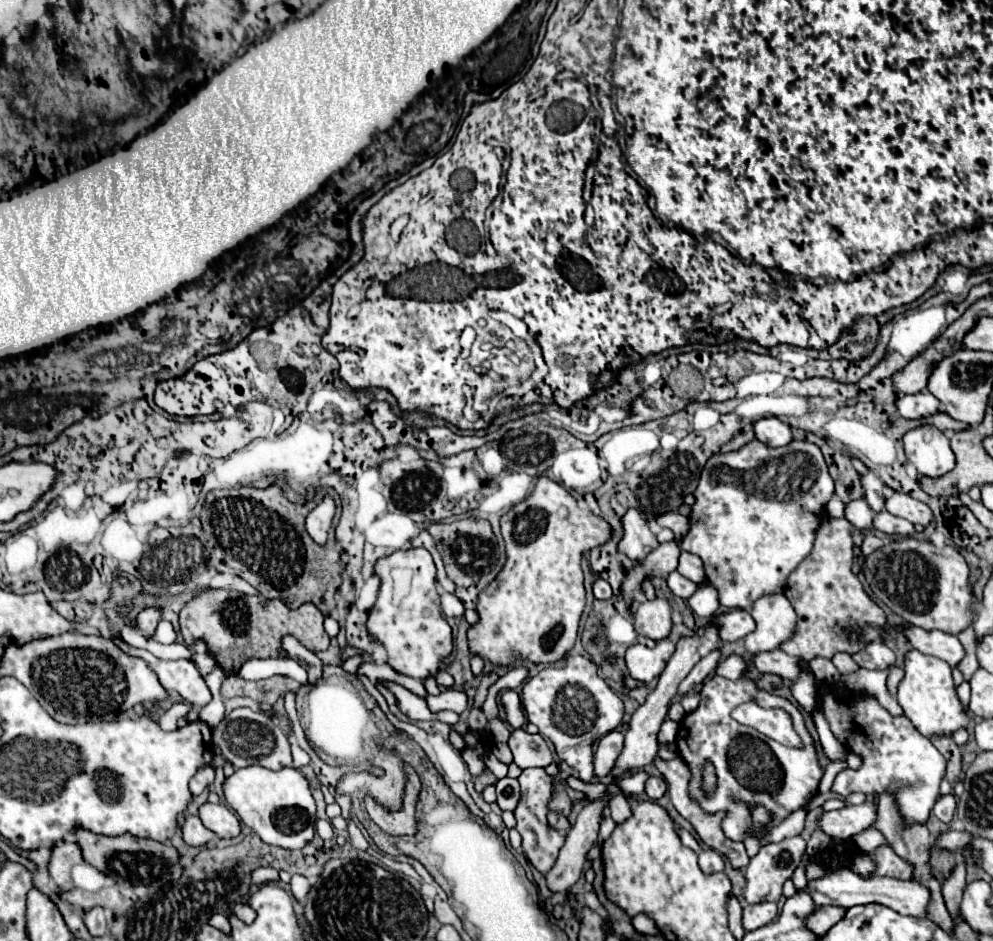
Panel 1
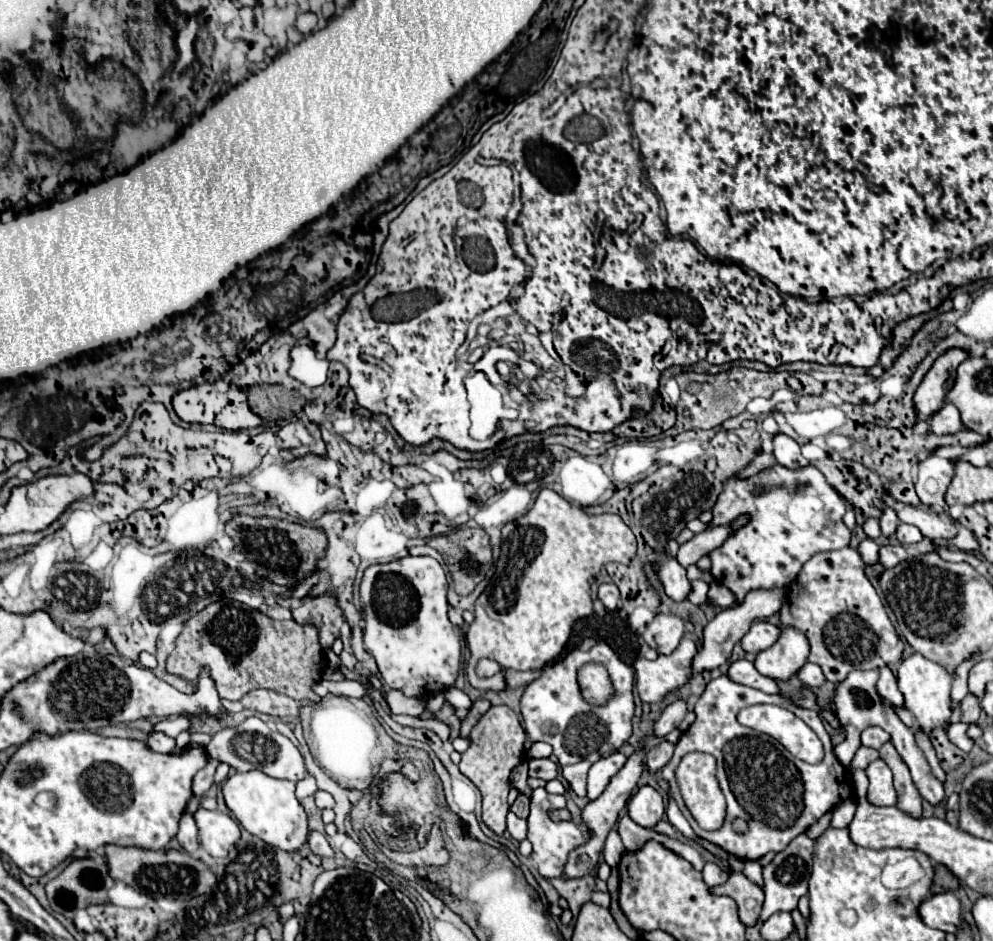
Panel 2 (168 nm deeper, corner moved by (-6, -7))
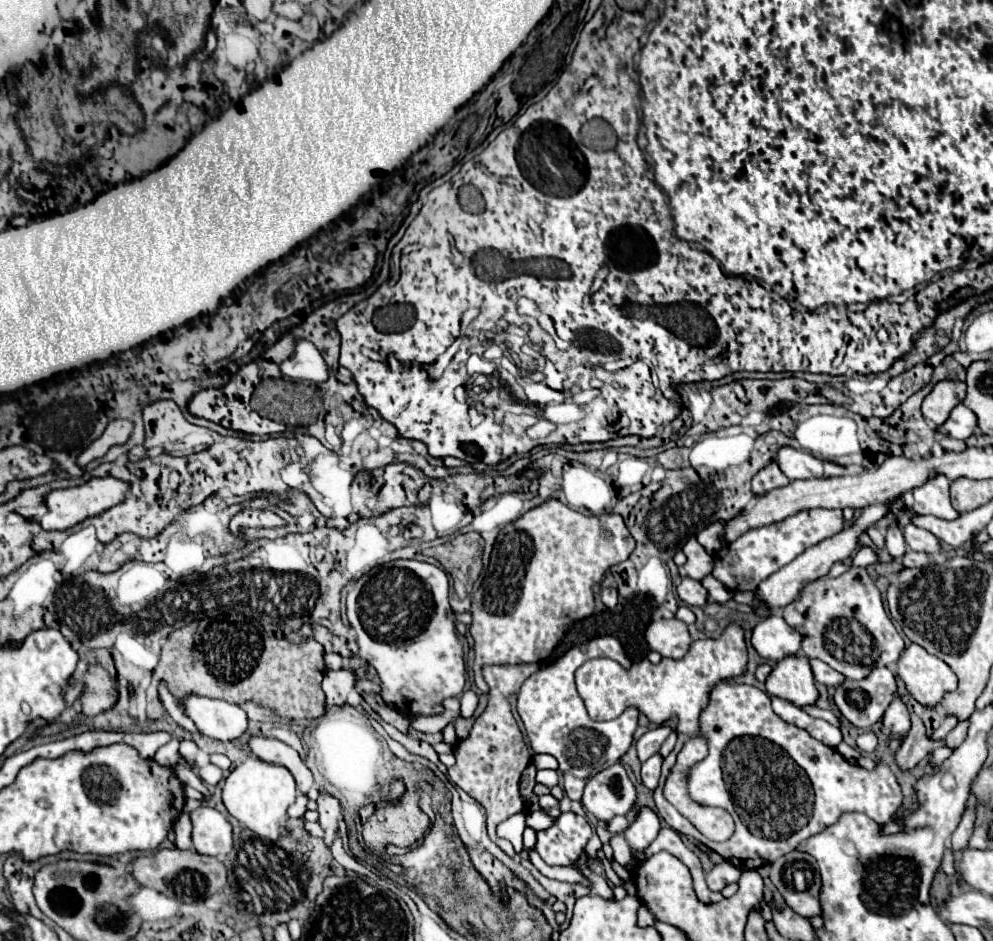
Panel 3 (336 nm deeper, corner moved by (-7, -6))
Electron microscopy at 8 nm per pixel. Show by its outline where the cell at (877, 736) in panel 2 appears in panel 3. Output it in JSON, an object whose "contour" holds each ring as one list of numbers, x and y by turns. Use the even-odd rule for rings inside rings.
{"contour":[[895,694,891,706,887,708,885,716,883,716,883,726,891,732,891,734,907,734,909,732,909,710,905,706,905,702,901,700,899,694]]}

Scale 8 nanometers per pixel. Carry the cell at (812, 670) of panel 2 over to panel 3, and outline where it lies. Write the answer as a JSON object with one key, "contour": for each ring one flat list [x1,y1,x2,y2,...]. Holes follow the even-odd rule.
{"contour":[[811,660,811,670,813,670,815,680,821,682,821,684,825,684,825,686,839,686,845,680,845,676,841,676,839,672,835,672,833,668,829,668,821,660]]}

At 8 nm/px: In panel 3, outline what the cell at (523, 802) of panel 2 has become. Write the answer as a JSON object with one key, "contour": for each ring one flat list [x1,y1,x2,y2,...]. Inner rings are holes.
{"contour":[[527,812,527,826,531,826,533,830,543,830,549,828,555,820,549,818,545,812]]}

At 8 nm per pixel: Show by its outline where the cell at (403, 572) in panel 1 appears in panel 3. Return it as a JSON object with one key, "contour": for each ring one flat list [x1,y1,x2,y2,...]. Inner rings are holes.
{"contour":[[391,560,375,566,361,576,347,594,349,624,357,630,359,656,371,664,381,678,381,696,387,704,395,704,399,712,437,714,441,700,459,696,465,686,463,646,457,638,457,628,449,612,449,578,435,566,421,560]]}

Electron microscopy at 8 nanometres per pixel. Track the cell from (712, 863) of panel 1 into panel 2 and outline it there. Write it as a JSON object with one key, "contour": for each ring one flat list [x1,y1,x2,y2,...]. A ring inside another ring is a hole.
{"contour":[[706,863,704,869,702,869,702,877,704,877,704,883,708,887,716,887,716,885,726,883,728,873,718,863]]}

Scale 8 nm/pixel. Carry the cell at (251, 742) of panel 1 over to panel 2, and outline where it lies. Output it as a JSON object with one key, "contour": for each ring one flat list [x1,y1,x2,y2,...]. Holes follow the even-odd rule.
{"contour":[[248,717,238,727,218,731,212,737,210,745,206,747,206,753,210,757,222,761,222,763,228,763,236,771,258,769,258,771,262,771,262,773,266,773,270,777,290,779,290,781,300,781,300,779,306,777,304,759,302,759,300,751,294,747,294,743,288,737,280,735,278,731,270,731,268,725,258,717]]}

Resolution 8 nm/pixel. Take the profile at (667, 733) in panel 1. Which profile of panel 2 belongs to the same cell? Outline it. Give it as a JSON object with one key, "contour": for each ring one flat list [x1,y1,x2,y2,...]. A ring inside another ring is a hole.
{"contour":[[660,741,656,747,652,747,648,753,646,753,646,767,648,767,648,773,650,775,656,775,672,757,674,753,674,743,668,743,668,741]]}

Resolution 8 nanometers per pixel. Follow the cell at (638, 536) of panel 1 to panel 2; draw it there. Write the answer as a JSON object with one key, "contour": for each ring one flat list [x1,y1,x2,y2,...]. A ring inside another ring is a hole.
{"contour":[[664,555,662,565,656,569,656,573,664,583,664,591,668,597,672,597,674,601,688,599,688,595,692,593,692,587,686,577,686,569,682,565,678,565,678,561,674,557]]}

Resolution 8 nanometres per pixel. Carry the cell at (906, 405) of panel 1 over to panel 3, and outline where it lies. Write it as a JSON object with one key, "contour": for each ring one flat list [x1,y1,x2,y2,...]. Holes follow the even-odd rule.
{"contour":[[957,404,957,406,951,410,949,418,945,420,943,428,947,430,949,436,953,436,953,438,957,438,957,440,967,440,967,438,975,432,975,428,977,428,977,424,975,424,975,414,973,414,969,408,965,408,963,404]]}

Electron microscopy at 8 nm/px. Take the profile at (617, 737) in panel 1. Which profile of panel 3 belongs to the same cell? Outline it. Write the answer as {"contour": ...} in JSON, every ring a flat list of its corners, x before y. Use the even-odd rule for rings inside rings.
{"contour":[[617,762,597,772,585,786,581,804,585,810,607,822,613,816,625,816,635,806,635,786,629,780,625,768]]}

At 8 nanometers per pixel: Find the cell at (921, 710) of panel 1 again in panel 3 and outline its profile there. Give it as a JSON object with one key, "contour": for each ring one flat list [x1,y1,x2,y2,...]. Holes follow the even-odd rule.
{"contour":[[917,644,905,648,897,662,897,676,903,680,907,692,927,708,935,708,947,692,957,688,953,670]]}

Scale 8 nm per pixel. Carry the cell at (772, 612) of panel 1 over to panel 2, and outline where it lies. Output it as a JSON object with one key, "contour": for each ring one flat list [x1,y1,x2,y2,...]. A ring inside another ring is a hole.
{"contour":[[782,627,780,639,770,649,758,653,754,665,762,675,774,681,788,681,802,669,808,653,810,647,804,633,794,627]]}

